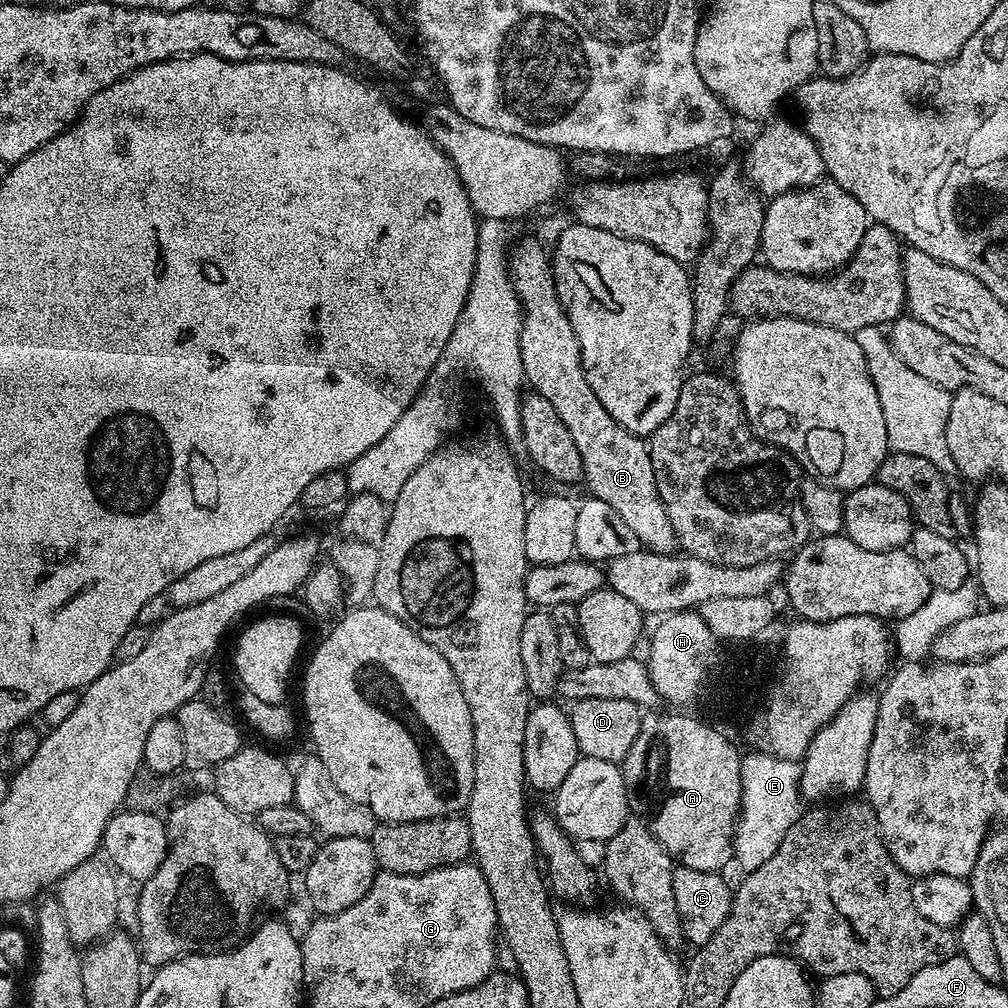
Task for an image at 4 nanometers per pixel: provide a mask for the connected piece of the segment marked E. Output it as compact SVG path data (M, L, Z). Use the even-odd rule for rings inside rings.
M763 750L752 752L741 759L742 794L734 837L734 860L744 867L745 873L762 866L762 862L766 862L766 858L778 850L778 842L786 838L786 830L798 822L802 811L800 769L801 765L797 761L769 756Z

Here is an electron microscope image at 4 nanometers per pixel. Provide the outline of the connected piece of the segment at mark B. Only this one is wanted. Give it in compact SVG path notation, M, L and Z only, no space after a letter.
M520 244L511 249L508 261L508 270L512 277L512 285L516 291L516 297L520 299L520 306L524 309L524 321L520 331L520 349L522 350L522 366L524 378L529 385L532 384L539 395L546 398L558 410L562 422L570 430L570 436L574 438L574 444L578 446L578 452L582 454L584 463L583 483L593 497L602 502L610 502L614 510L618 510L624 521L638 534L641 545L653 552L672 554L677 551L674 526L670 526L670 518L664 509L664 503L660 501L658 486L654 478L654 466L648 453L648 444L641 437L635 436L630 430L623 428L610 414L606 414L606 406L598 402L598 394L590 390L590 382L584 377L584 367L580 361L580 347L578 338L568 321L568 315L560 305L560 299L556 293L556 279L552 277L552 261L549 249L544 249L540 244Z

